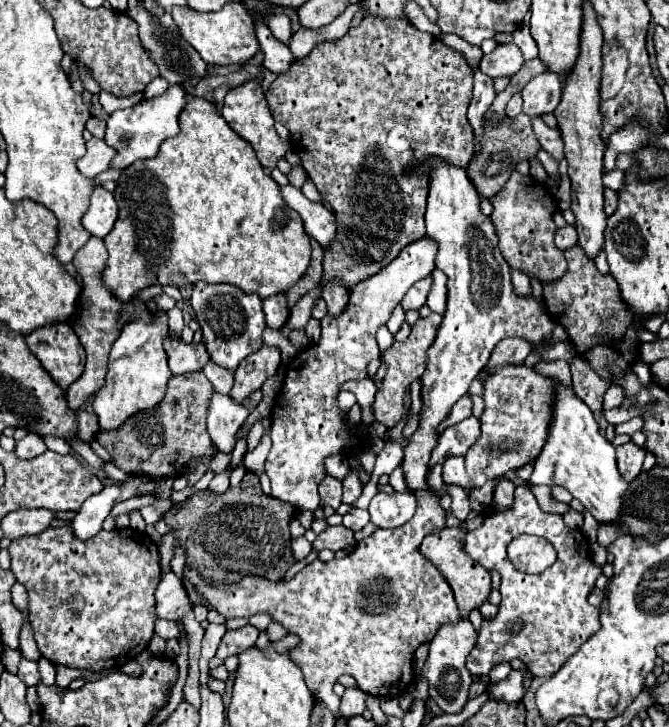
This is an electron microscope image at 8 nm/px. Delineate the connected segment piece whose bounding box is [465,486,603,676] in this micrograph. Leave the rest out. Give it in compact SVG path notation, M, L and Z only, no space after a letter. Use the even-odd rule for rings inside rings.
M517 486L513 506L507 510L489 508L483 524L467 532L465 550L483 568L501 574L499 612L495 618L483 618L477 644L467 658L467 670L473 676L487 676L493 666L515 658L525 662L533 676L553 676L601 628L601 612L587 598L595 588L595 580L603 574L603 566L593 562L587 538L579 530L565 526L559 514L543 512L529 488ZM523 532L547 538L557 550L557 562L543 574L519 572L507 558L507 544Z

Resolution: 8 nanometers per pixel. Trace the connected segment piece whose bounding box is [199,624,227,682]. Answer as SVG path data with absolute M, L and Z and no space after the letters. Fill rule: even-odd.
M209 624L203 636L203 650L201 650L201 660L199 660L199 668L201 668L201 682L207 682L209 676L209 660L215 656L217 646L223 638L223 634L227 632L225 626L217 626L217 624Z

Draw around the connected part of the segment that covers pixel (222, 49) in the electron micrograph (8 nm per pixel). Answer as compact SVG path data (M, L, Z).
M227 2L219 12L195 12L189 6L173 8L173 20L181 32L181 36L201 54L207 64L241 64L255 56L259 50L259 42L255 36L255 26L249 20L247 12L239 2Z

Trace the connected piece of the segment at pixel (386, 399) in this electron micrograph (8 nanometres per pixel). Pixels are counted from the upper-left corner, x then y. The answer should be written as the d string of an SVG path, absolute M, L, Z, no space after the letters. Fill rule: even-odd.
M433 314L427 316L427 318L419 318L409 334L407 340L403 342L393 342L391 348L387 348L383 354L381 354L381 364L387 366L387 374L383 378L383 388L377 390L377 396L375 396L375 402L373 402L373 418L375 422L381 422L385 424L387 428L393 428L401 422L403 414L405 414L405 394L409 392L411 384L413 382L421 382L423 374L425 374L425 368L427 368L427 350L433 346L435 342L435 336L437 336L437 330L441 326L441 316L439 314Z

